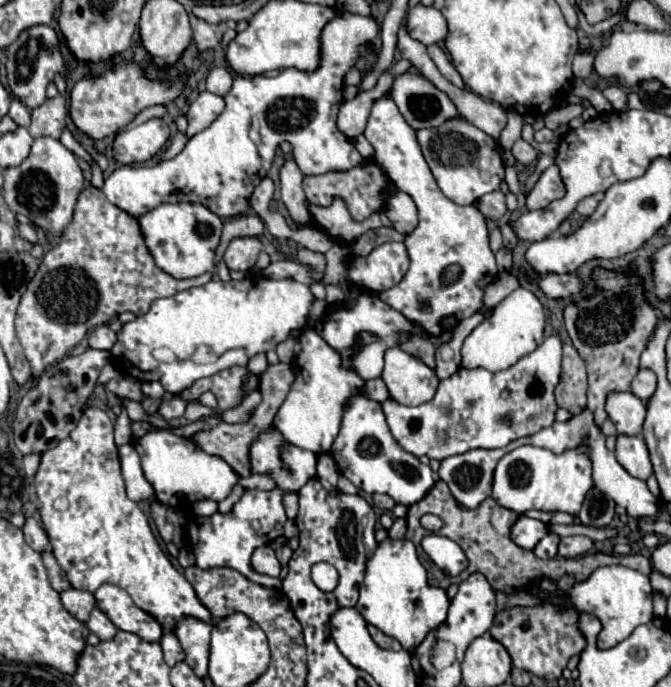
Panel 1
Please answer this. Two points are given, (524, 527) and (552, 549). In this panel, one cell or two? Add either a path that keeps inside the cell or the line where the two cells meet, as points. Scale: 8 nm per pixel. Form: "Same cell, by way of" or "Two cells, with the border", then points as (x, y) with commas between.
Two cells, with the border (533, 550), (534, 547), (536, 547), (536, 545), (550, 531)

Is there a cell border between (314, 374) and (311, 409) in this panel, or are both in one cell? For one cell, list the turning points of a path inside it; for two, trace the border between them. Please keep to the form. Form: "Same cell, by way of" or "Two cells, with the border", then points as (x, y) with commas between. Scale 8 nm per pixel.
Same cell, by way of (313, 392)

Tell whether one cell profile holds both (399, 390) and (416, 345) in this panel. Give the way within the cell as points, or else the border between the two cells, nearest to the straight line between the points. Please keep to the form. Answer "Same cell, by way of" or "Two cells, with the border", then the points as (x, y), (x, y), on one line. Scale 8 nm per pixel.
Two cells, with the border (400, 346), (406, 353), (417, 357), (428, 367), (435, 370)

